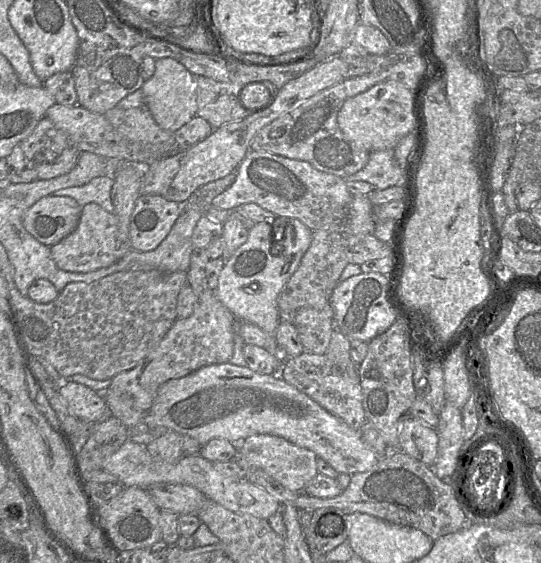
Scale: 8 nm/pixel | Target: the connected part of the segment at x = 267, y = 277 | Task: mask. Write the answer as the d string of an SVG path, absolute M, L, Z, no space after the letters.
M277 217L272 223L256 223L249 229L247 241L226 260L215 290L218 300L241 322L260 327L267 336L266 347L280 353L276 331L280 323L277 298L297 270L312 241L313 231L296 218Z

